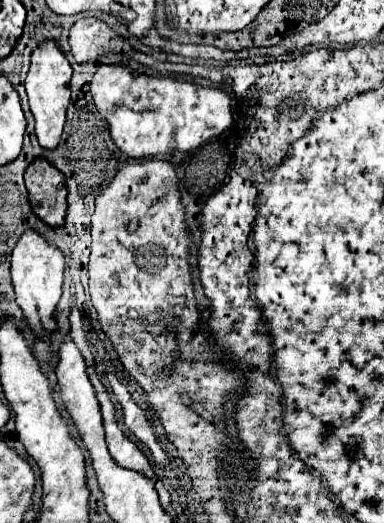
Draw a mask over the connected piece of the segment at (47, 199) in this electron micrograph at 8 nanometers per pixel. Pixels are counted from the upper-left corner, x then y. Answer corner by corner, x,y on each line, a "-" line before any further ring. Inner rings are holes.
33,160
25,172
25,186
35,216
51,228
63,226
67,212
65,176
47,160

